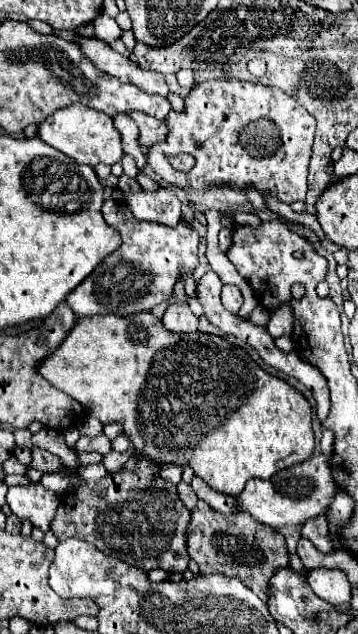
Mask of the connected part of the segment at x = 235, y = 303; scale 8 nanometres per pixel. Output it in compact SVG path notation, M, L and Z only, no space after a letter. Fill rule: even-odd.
M223 286L223 292L221 292L221 302L227 310L231 312L237 312L243 304L243 296L239 292L237 286Z

